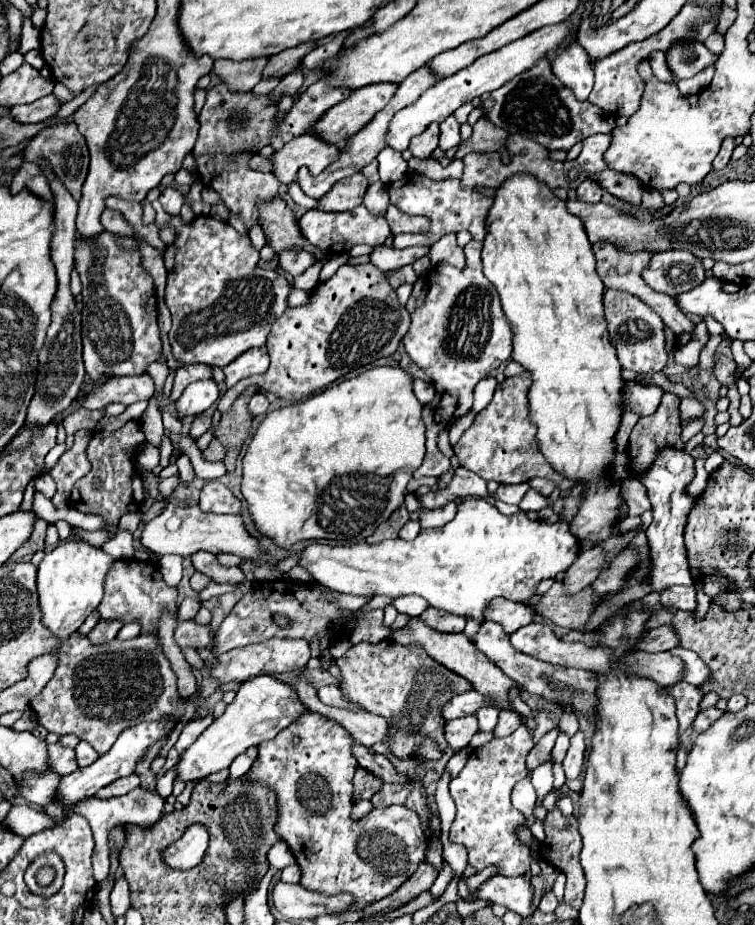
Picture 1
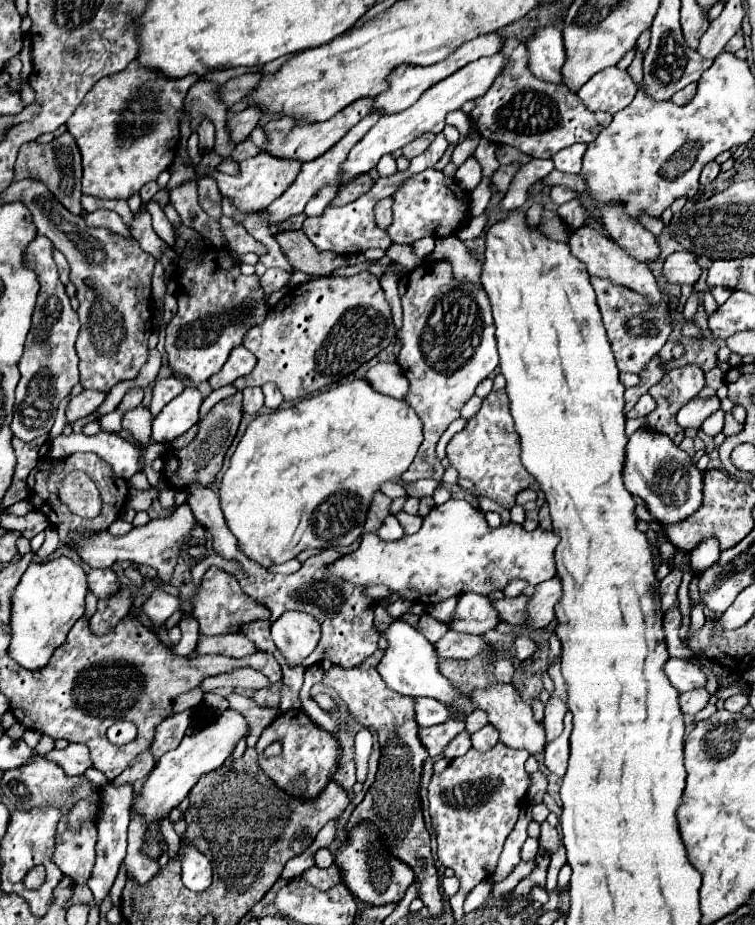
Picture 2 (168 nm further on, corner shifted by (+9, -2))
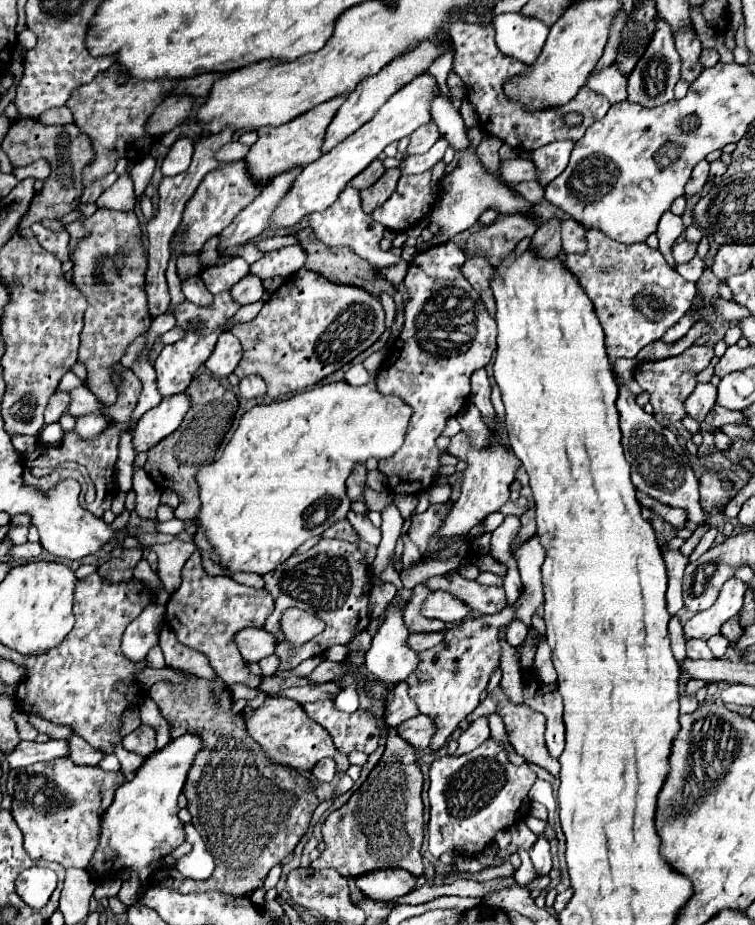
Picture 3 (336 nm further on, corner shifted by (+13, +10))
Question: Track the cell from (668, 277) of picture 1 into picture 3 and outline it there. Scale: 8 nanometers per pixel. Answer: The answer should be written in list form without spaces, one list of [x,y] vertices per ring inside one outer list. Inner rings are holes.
[[[689,241],[677,243],[677,245],[673,245],[673,259],[677,263],[687,263],[687,261],[691,261],[695,257],[695,251],[697,251],[695,243],[689,243]]]

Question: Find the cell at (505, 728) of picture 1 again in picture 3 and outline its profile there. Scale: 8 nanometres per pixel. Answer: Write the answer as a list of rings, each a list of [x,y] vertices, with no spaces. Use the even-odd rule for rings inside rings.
[[[479,717],[479,719],[471,721],[469,727],[463,731],[455,755],[469,753],[469,751],[477,749],[487,739],[489,739],[489,721],[487,721],[487,717]]]

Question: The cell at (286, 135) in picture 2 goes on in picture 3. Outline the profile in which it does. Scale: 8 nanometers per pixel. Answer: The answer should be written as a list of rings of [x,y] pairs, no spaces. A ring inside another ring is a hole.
[[[333,97],[331,101],[325,101],[321,105],[317,105],[315,109],[303,113],[301,117],[295,117],[293,121],[281,125],[281,127],[261,127],[257,129],[259,139],[255,141],[255,145],[251,145],[249,153],[247,153],[247,163],[249,163],[249,171],[257,181],[271,181],[275,175],[293,169],[297,165],[309,165],[315,159],[321,157],[321,145],[325,141],[325,129],[329,127],[331,119],[335,117],[337,109],[343,105],[345,97]]]

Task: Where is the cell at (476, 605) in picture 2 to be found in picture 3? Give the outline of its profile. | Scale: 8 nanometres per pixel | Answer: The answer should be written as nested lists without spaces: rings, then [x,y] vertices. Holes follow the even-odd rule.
[[[433,591],[427,597],[421,613],[425,617],[441,619],[445,623],[461,623],[465,617],[471,615],[471,609],[459,597],[453,597],[453,593]]]

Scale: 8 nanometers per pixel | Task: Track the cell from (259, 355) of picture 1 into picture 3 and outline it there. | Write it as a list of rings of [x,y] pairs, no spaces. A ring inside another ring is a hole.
[[[231,331],[221,333],[213,355],[207,359],[205,367],[215,375],[215,377],[227,377],[233,373],[237,363],[243,357],[243,347],[241,343],[231,335]]]

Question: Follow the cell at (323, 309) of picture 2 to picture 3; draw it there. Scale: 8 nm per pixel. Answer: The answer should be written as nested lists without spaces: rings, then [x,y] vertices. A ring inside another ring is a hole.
[[[299,269],[291,277],[283,281],[283,285],[271,295],[271,299],[263,305],[259,315],[249,323],[235,323],[231,333],[243,345],[243,359],[235,367],[239,371],[239,379],[255,373],[265,379],[269,387],[269,395],[273,399],[285,397],[289,393],[301,391],[309,385],[319,383],[333,371],[341,369],[345,363],[353,361],[359,353],[369,349],[385,331],[385,311],[381,307],[381,299],[373,297],[369,291],[355,285],[337,285],[329,279],[313,273],[309,269]]]

